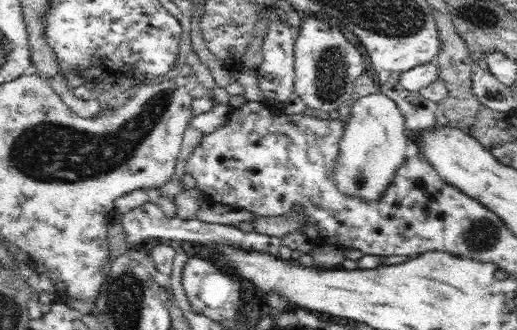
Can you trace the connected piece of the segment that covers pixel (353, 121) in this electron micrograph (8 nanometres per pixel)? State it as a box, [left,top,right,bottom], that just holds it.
[334,92,412,200]

